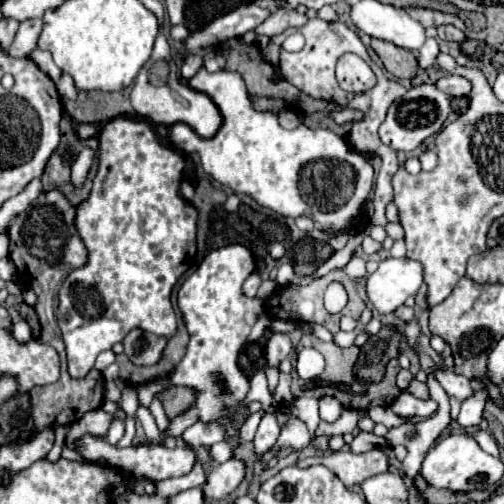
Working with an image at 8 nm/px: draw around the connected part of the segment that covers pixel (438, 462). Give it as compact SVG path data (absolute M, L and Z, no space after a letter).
M451 434L439 440L425 456L419 474L425 478L429 486L449 488L453 492L471 492L471 490L487 490L503 478L503 462L479 448L473 436L469 434Z

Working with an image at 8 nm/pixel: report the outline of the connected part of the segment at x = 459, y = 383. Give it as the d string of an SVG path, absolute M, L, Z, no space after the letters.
M437 370L435 376L441 382L441 386L445 388L445 392L449 396L455 396L459 402L463 402L475 394L475 390L471 388L471 380L465 376L457 376L455 372L441 372L441 370Z

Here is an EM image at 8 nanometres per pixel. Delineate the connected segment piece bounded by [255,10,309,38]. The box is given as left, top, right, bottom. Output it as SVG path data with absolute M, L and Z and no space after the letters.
M277 10L273 16L269 16L263 24L259 24L255 28L255 34L263 34L263 36L275 36L281 34L287 28L299 28L303 24L307 24L307 16L299 14L295 10Z

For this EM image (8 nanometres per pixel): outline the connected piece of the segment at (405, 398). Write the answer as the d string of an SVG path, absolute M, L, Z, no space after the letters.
M401 392L401 396L391 404L391 410L405 416L405 418L413 418L413 416L431 416L437 410L437 404L433 400L419 400L415 396L411 396L409 392Z

